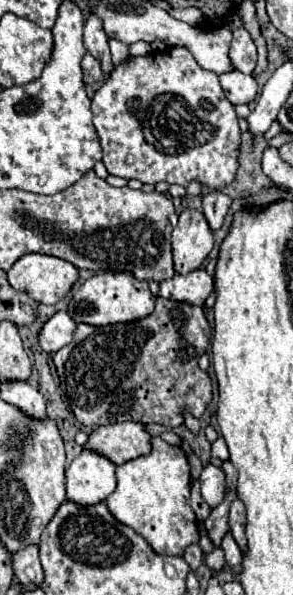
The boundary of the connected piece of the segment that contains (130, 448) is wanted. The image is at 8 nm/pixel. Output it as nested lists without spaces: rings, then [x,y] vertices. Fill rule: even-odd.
[[[125,421],[113,425],[101,425],[91,435],[83,449],[95,451],[115,465],[131,461],[139,455],[149,455],[151,435],[145,431],[141,423]]]

